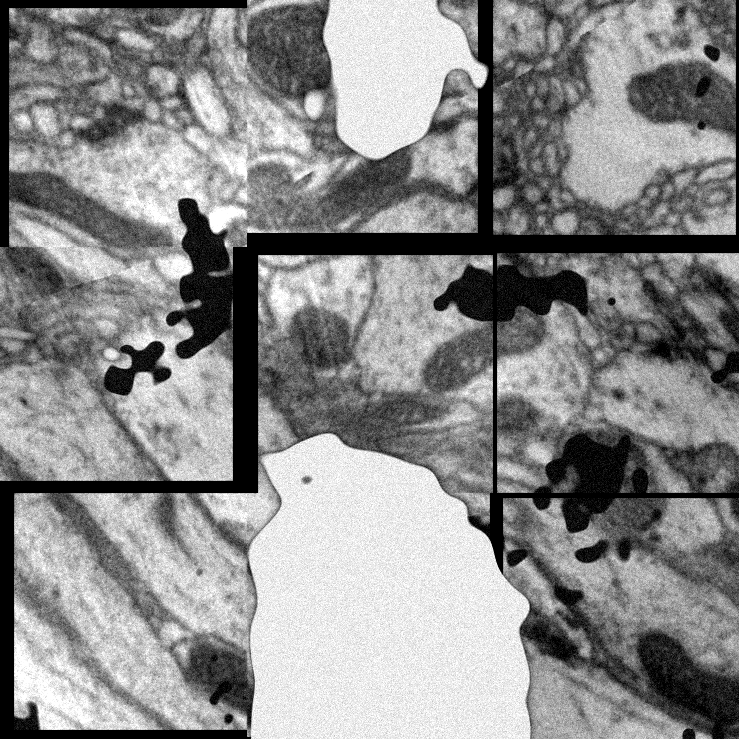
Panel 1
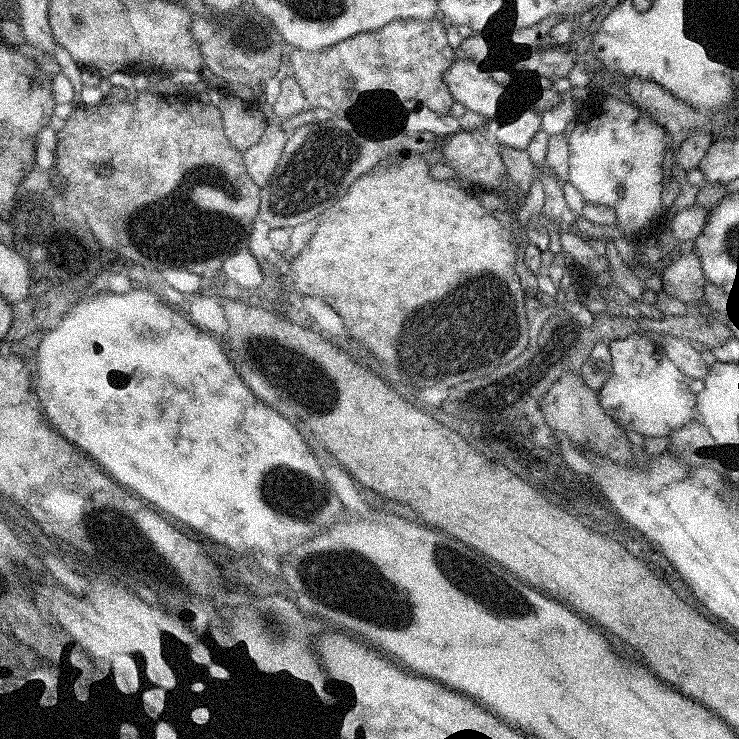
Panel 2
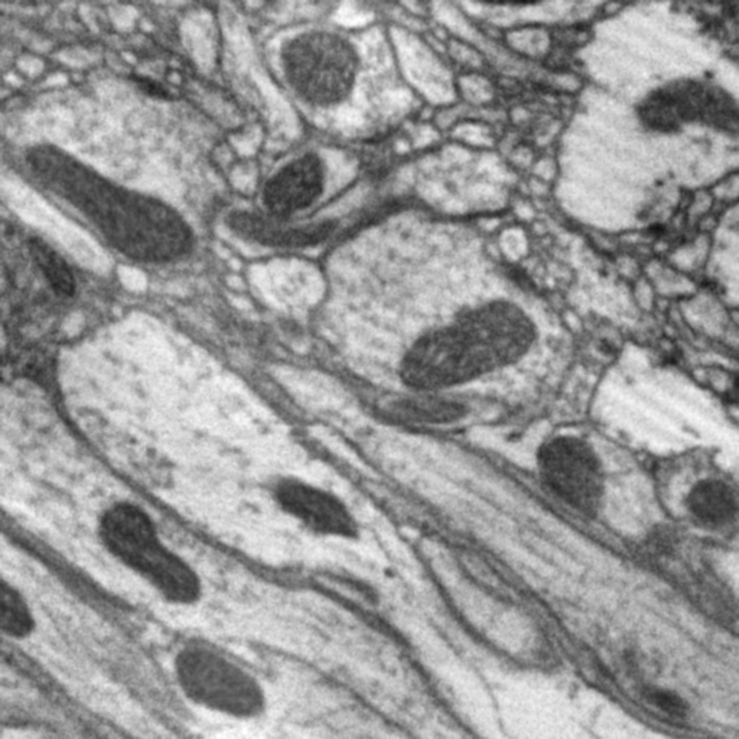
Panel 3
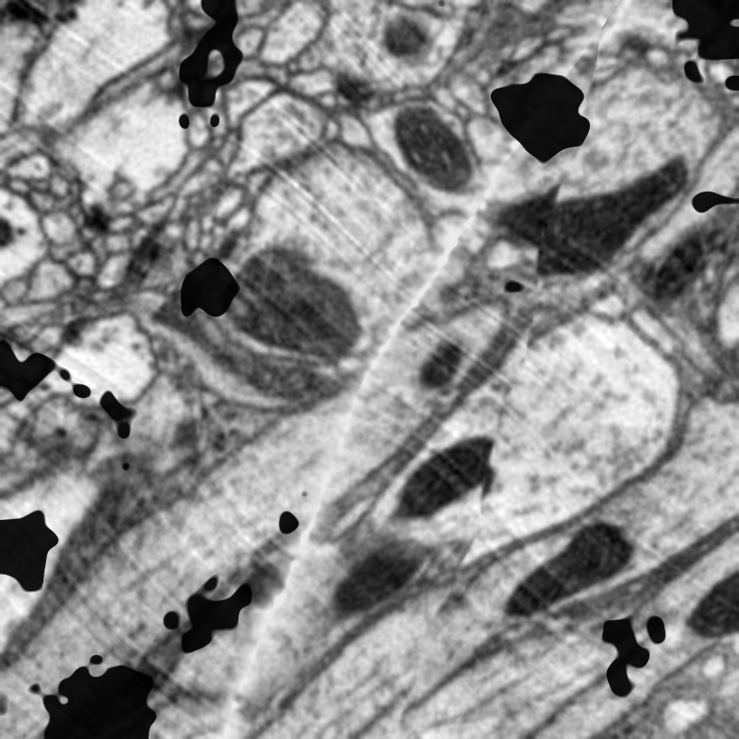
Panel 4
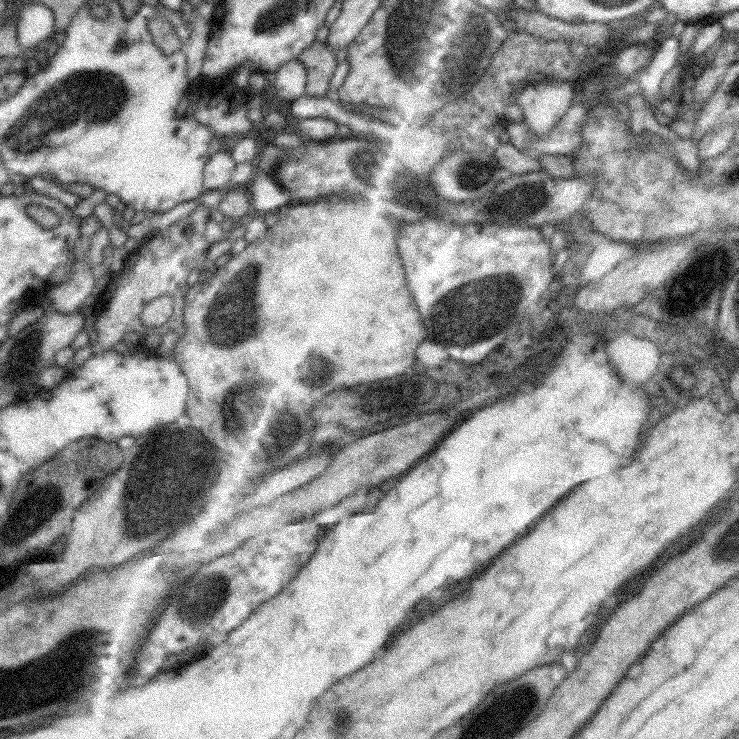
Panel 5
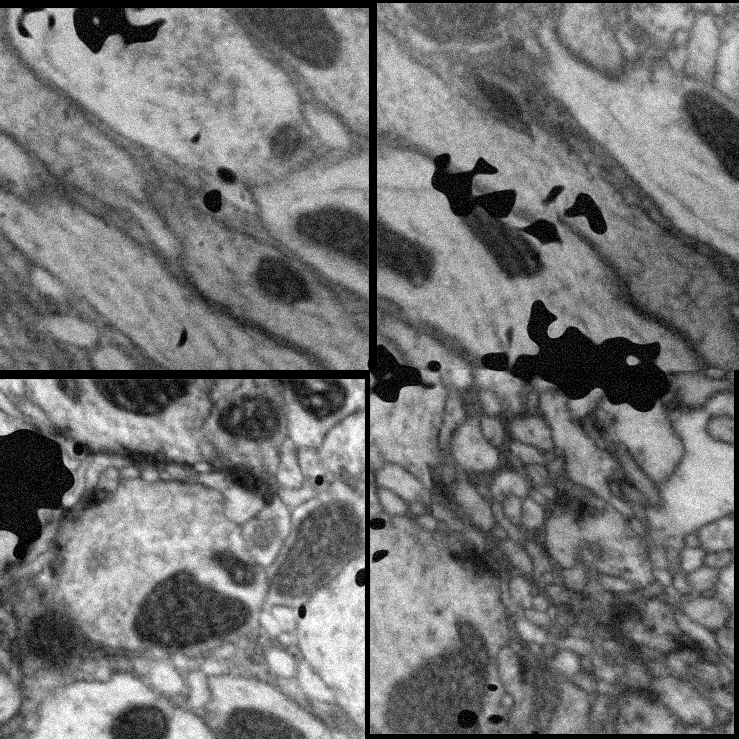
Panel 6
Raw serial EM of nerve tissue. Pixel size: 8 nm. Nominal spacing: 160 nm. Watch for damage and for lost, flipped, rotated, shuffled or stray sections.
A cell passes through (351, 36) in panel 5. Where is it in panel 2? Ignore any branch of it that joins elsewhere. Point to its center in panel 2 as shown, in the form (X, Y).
(469, 84)

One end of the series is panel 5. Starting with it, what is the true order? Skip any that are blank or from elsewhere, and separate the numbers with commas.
5, 1, 3, 4, 2, 6

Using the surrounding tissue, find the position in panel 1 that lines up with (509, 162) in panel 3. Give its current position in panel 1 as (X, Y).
(528, 138)

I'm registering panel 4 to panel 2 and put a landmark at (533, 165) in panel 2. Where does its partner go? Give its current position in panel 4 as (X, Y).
(220, 133)

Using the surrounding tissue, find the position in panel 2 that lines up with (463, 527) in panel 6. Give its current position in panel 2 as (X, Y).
(490, 165)

